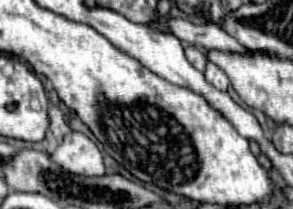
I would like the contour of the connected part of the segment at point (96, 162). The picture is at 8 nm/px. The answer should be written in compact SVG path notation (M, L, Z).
M68 132L62 144L56 146L56 150L50 154L50 158L70 174L78 176L106 174L98 146L82 132Z

